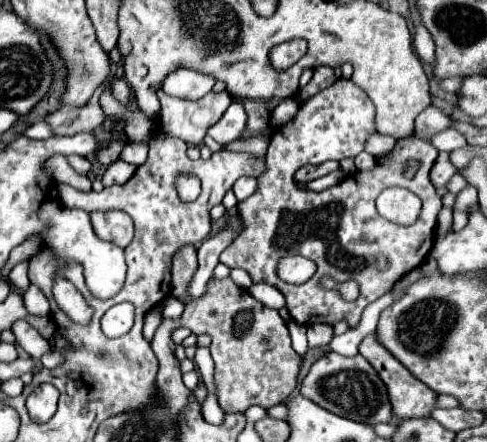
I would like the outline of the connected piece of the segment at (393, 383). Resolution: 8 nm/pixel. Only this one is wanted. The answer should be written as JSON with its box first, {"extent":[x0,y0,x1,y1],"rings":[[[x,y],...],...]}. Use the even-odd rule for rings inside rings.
{"extent":[360,333,436,419],"rings":[[[370,333],[362,339],[360,343],[360,355],[364,355],[372,367],[380,373],[380,377],[384,379],[386,387],[388,387],[388,395],[390,395],[390,403],[394,409],[394,415],[398,419],[410,419],[410,417],[428,417],[430,411],[434,409],[436,403],[436,393],[430,391],[430,387],[426,387],[422,381],[418,381],[378,339],[376,333]]]}

